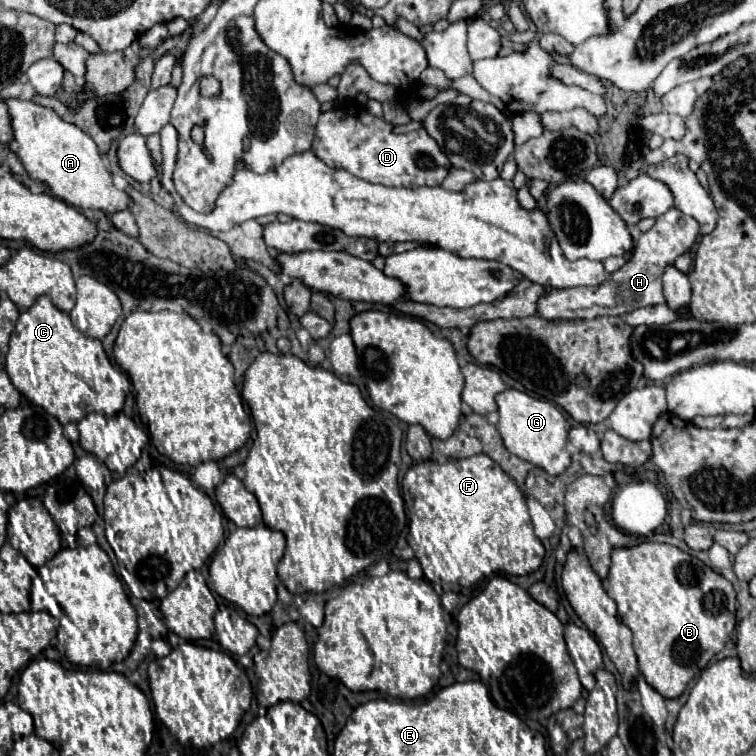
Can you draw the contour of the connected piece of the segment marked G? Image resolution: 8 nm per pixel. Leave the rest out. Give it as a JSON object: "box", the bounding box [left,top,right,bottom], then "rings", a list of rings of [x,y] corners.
{"box":[495,388,571,476],"rings":[[[507,388],[505,392],[497,394],[495,400],[499,406],[497,430],[503,438],[505,448],[511,454],[519,456],[521,460],[543,468],[551,476],[563,474],[567,470],[567,466],[571,464],[571,456],[565,448],[569,424],[563,418],[561,410],[547,400],[537,400],[533,396],[527,396],[525,392],[513,390],[513,388]]]}

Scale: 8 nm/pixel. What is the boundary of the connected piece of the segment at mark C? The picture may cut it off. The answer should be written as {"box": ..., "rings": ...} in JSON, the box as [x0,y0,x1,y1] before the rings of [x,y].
{"box":[7,296,131,424],"rings":[[[39,296],[31,308],[19,314],[19,320],[15,324],[15,330],[9,340],[9,352],[7,352],[7,374],[15,388],[25,394],[31,402],[45,408],[51,416],[55,416],[61,424],[67,422],[79,422],[89,412],[99,412],[103,416],[115,416],[121,412],[127,392],[131,390],[129,376],[121,370],[117,370],[99,340],[87,338],[83,332],[79,332],[73,324],[67,312],[61,312],[47,296]]]}

